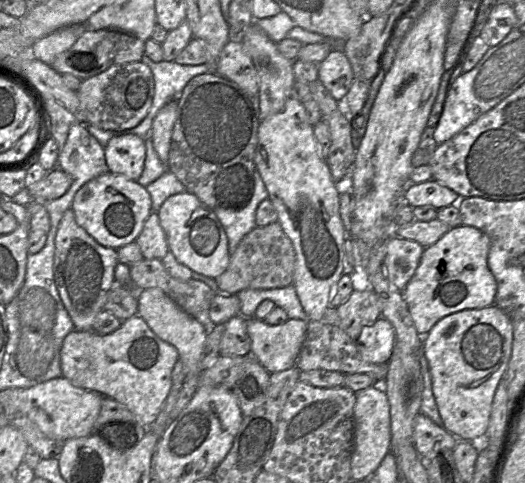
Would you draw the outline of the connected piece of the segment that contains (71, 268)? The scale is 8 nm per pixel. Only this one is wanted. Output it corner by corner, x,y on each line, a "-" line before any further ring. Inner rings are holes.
72,208
64,212
55,237
53,270
59,296
74,324
74,330
92,331
96,317
103,310
108,291
116,284
114,271
118,262
117,250
100,245
80,227

